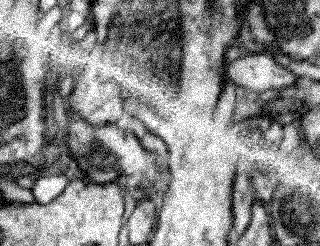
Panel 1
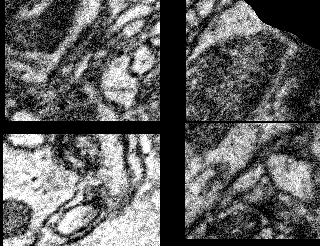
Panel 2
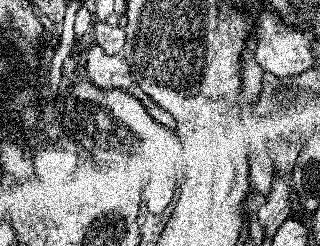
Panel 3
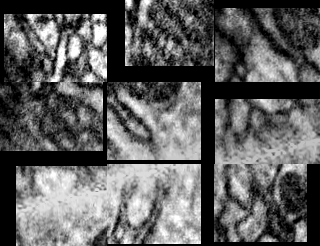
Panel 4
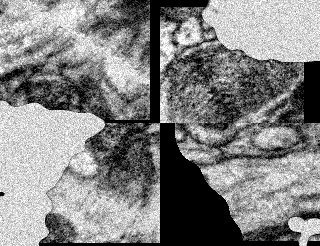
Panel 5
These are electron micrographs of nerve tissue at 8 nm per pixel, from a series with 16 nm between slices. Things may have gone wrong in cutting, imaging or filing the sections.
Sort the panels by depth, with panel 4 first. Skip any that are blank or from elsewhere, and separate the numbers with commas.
4, 3, 5, 2, 1

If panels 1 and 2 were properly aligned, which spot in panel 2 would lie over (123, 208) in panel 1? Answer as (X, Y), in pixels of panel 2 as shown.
(71, 197)

